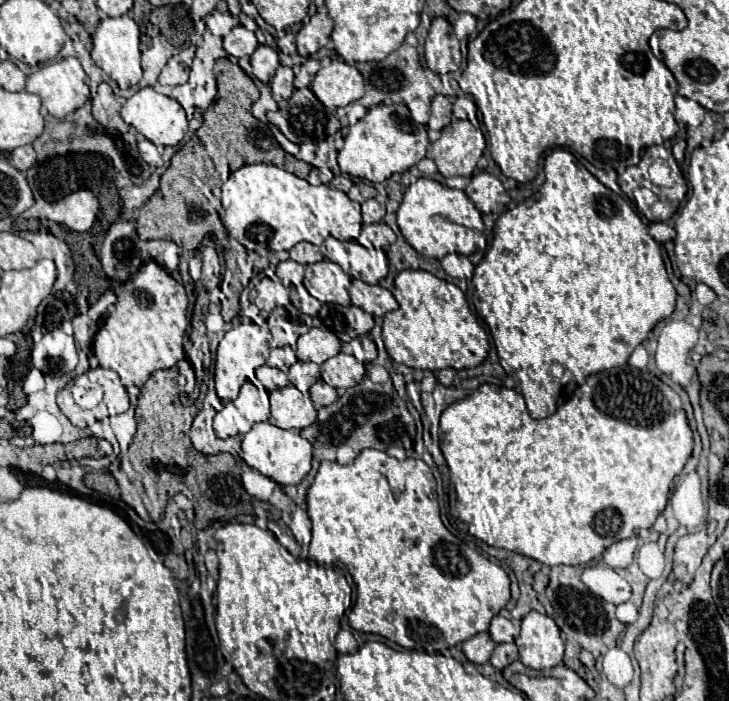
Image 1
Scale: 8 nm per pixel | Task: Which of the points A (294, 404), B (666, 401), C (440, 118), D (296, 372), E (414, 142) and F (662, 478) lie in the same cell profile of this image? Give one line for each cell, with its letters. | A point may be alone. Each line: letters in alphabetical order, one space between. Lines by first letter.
A
B F
C
D
E

